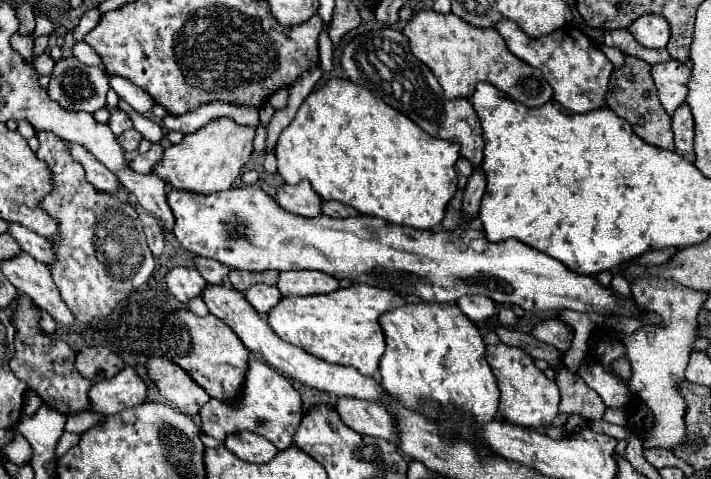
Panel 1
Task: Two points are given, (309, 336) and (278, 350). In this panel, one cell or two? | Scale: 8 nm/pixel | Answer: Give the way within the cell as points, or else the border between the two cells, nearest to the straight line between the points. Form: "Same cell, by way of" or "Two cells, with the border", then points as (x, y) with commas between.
Two cells, with the border (267, 318), (270, 327), (280, 339), (296, 345), (296, 347), (307, 351), (310, 355), (315, 355), (318, 359), (323, 359), (326, 363), (354, 368)

